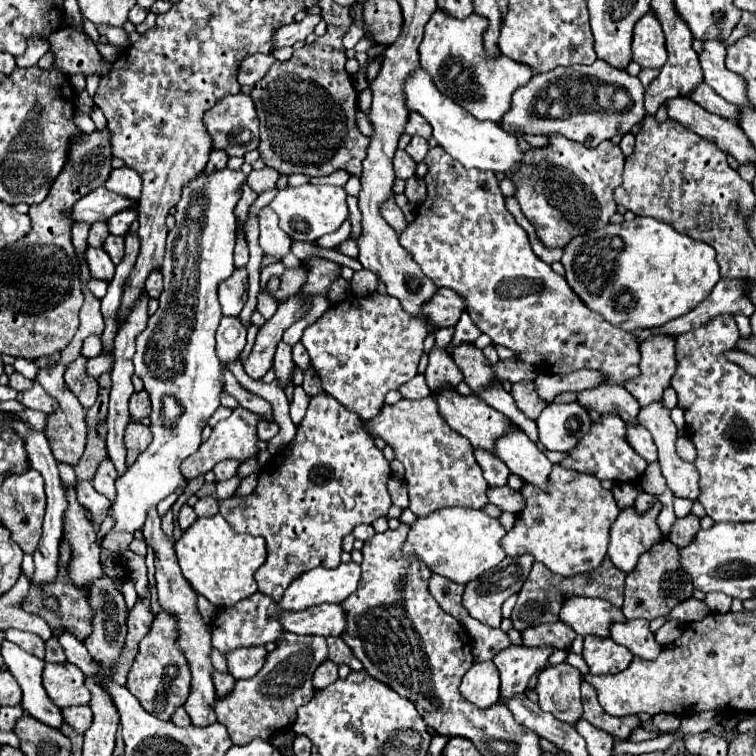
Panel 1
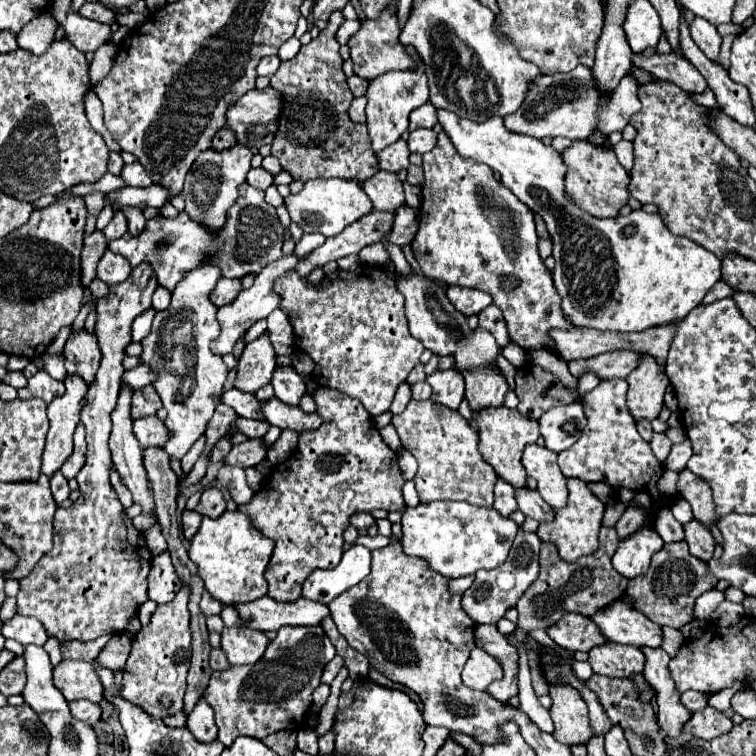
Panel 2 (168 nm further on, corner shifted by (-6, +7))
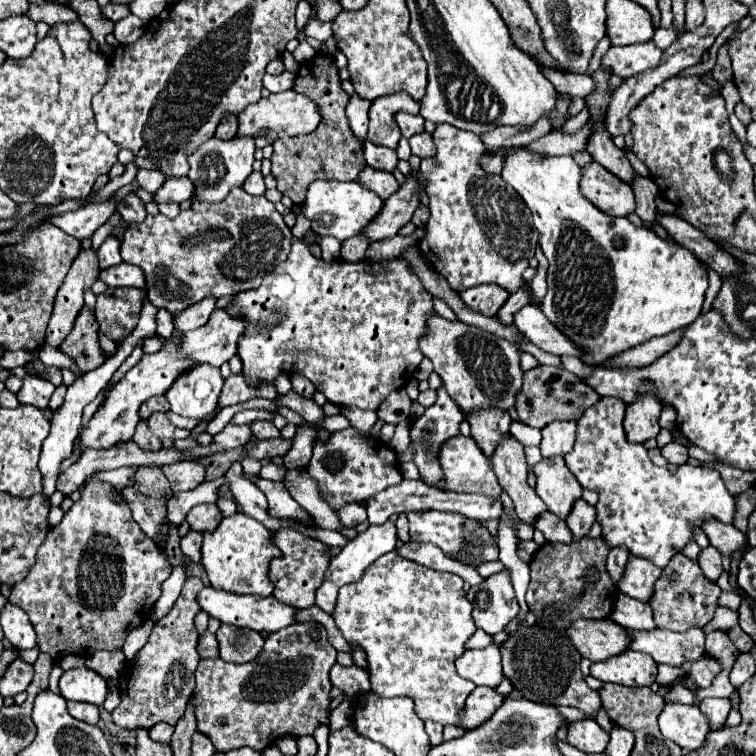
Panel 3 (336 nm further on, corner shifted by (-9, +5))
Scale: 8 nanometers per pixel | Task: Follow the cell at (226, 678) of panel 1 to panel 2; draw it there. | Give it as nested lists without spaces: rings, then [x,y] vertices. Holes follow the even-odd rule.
[[[210,649],[210,667],[214,671],[220,671],[220,669],[228,669],[228,659],[224,655],[222,649]]]

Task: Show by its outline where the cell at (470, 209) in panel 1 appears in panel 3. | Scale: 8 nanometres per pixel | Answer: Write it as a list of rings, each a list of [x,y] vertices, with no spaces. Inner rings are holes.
[[[441,123],[437,125],[433,139],[437,145],[437,155],[423,159],[419,169],[427,179],[425,191],[431,211],[425,225],[425,237],[419,241],[421,253],[457,293],[483,283],[495,283],[507,289],[507,293],[515,293],[517,289],[525,287],[523,271],[529,267],[529,259],[535,255],[539,243],[539,233],[531,223],[531,211],[527,211],[527,205],[523,203],[523,199],[519,199],[517,191],[503,183],[499,175],[485,173],[479,167],[479,159],[485,155],[485,145],[479,135]]]

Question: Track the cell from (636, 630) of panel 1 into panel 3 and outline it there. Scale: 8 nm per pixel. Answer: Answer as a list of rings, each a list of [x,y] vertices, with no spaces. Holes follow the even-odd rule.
[[[665,701],[665,707],[659,715],[659,729],[679,747],[693,751],[703,745],[705,735],[709,733],[709,723],[701,715],[699,707]]]

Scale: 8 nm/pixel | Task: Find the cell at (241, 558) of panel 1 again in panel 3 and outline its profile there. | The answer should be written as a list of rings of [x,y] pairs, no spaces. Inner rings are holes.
[[[245,513],[223,517],[215,531],[203,533],[201,563],[211,581],[211,587],[237,595],[269,597],[273,593],[273,583],[267,577],[269,561],[281,555],[279,547],[271,541],[271,535],[273,533],[263,523],[251,519]]]

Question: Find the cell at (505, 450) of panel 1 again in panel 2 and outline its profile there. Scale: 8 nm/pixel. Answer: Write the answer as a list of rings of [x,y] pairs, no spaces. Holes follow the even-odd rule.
[[[528,445],[528,449],[524,449],[522,455],[522,465],[528,477],[536,479],[538,493],[550,507],[560,509],[566,505],[568,501],[566,477],[560,473],[554,451],[548,451],[546,447],[540,445]]]

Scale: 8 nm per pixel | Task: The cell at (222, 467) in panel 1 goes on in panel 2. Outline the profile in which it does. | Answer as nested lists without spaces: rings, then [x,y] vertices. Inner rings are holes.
[[[246,439],[240,445],[234,445],[232,451],[226,455],[226,465],[236,465],[236,467],[256,467],[266,459],[266,443],[264,439]]]

